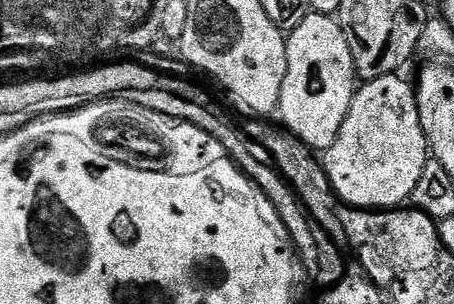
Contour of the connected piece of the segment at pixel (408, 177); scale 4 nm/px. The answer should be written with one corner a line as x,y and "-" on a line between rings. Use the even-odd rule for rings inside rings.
399,73
378,76
378,80
364,82
352,97
350,108
346,112
346,120
342,120
342,128
329,150
323,151
324,170
336,197
357,208
396,208
411,199
414,188
418,184
418,176
422,176
422,168
430,160
430,151
426,132
422,128
422,120
418,116
418,100
416,88
411,81
400,78

